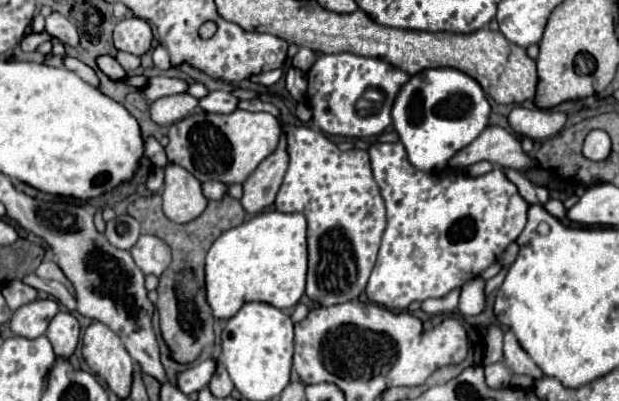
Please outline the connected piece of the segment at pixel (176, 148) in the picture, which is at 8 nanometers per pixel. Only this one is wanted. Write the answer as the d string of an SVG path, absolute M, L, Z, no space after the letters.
M237 109L229 115L197 111L177 121L169 129L169 145L165 147L167 161L185 167L195 179L221 181L225 185L243 183L259 163L269 157L281 139L281 125L271 113L249 113Z

